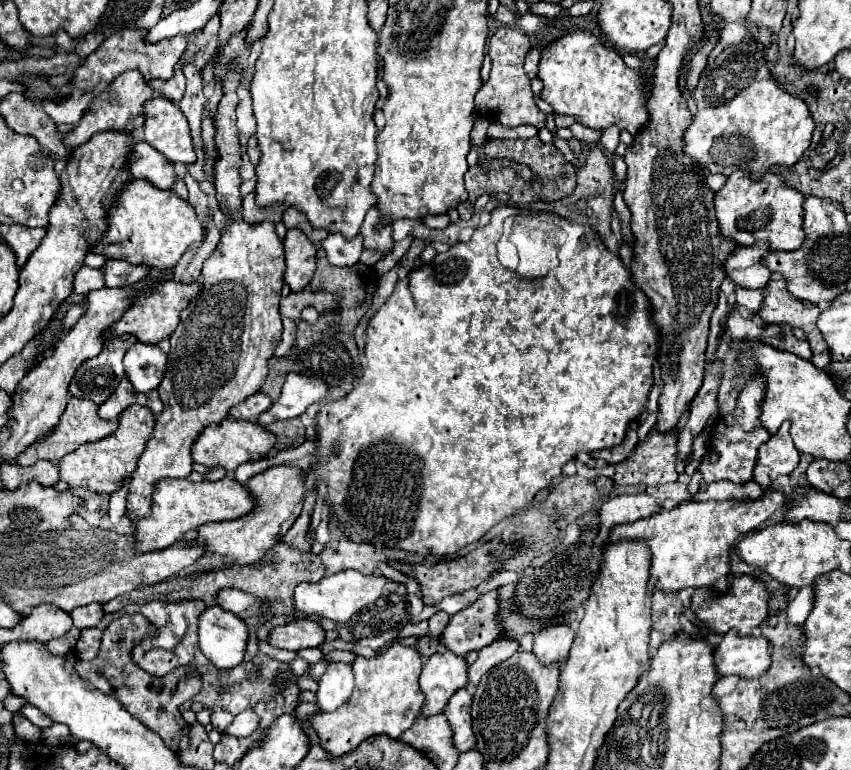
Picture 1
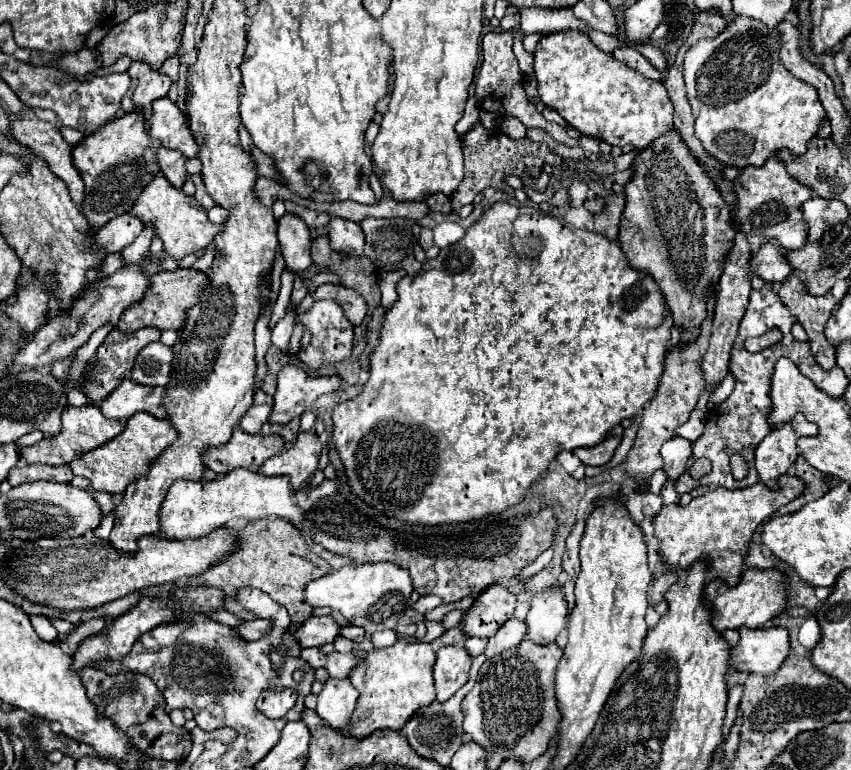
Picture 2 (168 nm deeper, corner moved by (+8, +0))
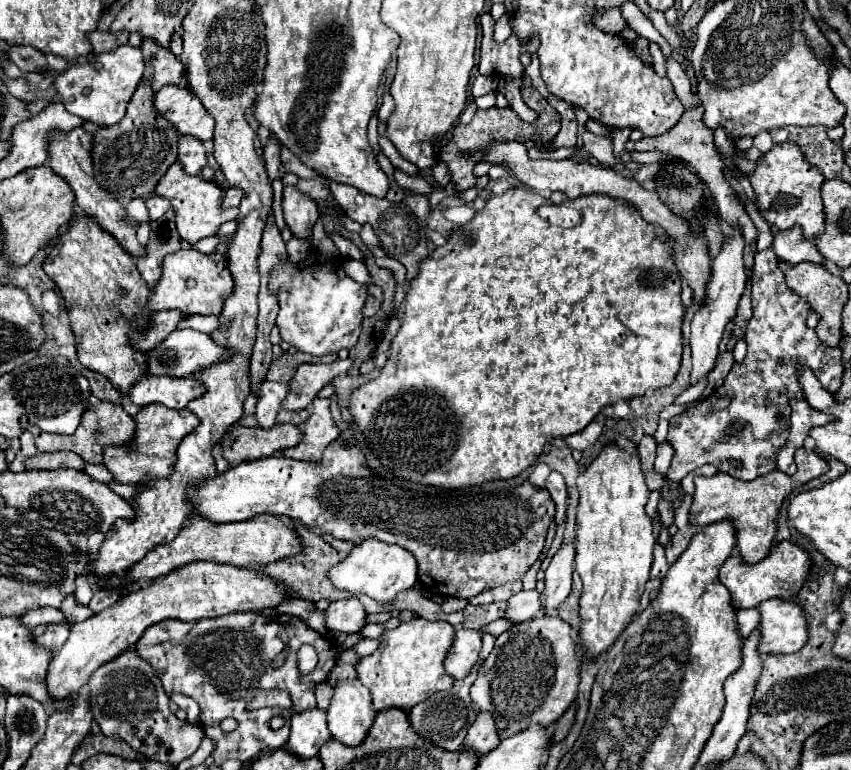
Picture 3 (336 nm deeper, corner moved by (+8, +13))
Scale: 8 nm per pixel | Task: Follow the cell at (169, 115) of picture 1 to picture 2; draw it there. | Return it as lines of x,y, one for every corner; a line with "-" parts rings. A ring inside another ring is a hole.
158,98
152,104
152,118
148,120
148,132
162,142
162,146
180,150
184,156
198,156
200,148
194,134
182,114
182,110
170,102
170,98

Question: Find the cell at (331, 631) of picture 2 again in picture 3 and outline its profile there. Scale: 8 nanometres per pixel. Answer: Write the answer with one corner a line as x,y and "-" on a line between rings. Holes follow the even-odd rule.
358,599
332,601
328,605
328,609
324,611
324,619
326,619
328,631
354,633
354,631
360,631
364,627
366,611

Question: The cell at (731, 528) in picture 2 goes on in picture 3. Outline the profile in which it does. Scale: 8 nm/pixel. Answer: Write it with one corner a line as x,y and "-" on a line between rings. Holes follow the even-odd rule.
800,449
794,455
796,467
798,471
794,475
786,475
778,469
774,469
772,473
760,475
754,481
738,481
734,477
730,477
728,473
716,473
714,477
696,477
694,485
694,499
692,499
692,507
690,507
690,525
694,527
706,527
718,521
730,521
736,529
736,549
738,555
742,557
742,561
746,565
754,565
760,559
764,559
770,551
770,547
774,545
774,535
776,535
776,517
778,517
778,509
784,501
784,497
808,483
810,479
822,475
828,471
828,465
822,457
818,457
816,451
804,451

